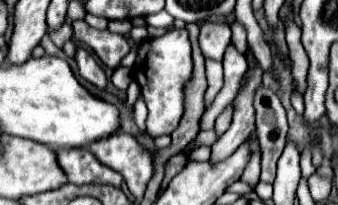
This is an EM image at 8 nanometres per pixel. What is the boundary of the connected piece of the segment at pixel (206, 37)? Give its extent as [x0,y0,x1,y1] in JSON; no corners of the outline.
[200,20,230,60]

